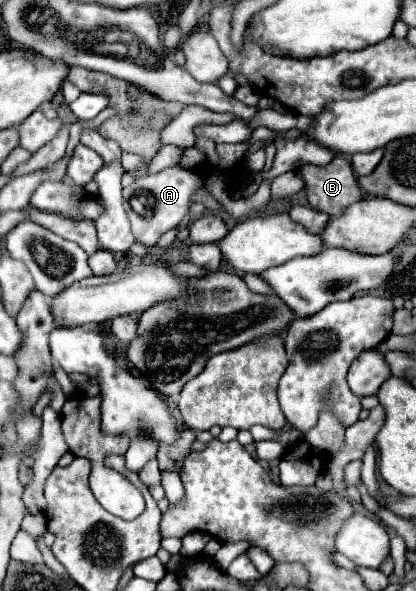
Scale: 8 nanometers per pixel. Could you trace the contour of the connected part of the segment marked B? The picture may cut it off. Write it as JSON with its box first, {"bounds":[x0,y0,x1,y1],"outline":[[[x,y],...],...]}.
{"bounds":[300,156,362,216],"outline":[[[334,156],[326,166],[306,164],[300,168],[306,182],[310,206],[330,216],[342,214],[342,210],[362,198],[356,184],[352,164],[344,156]]]}

